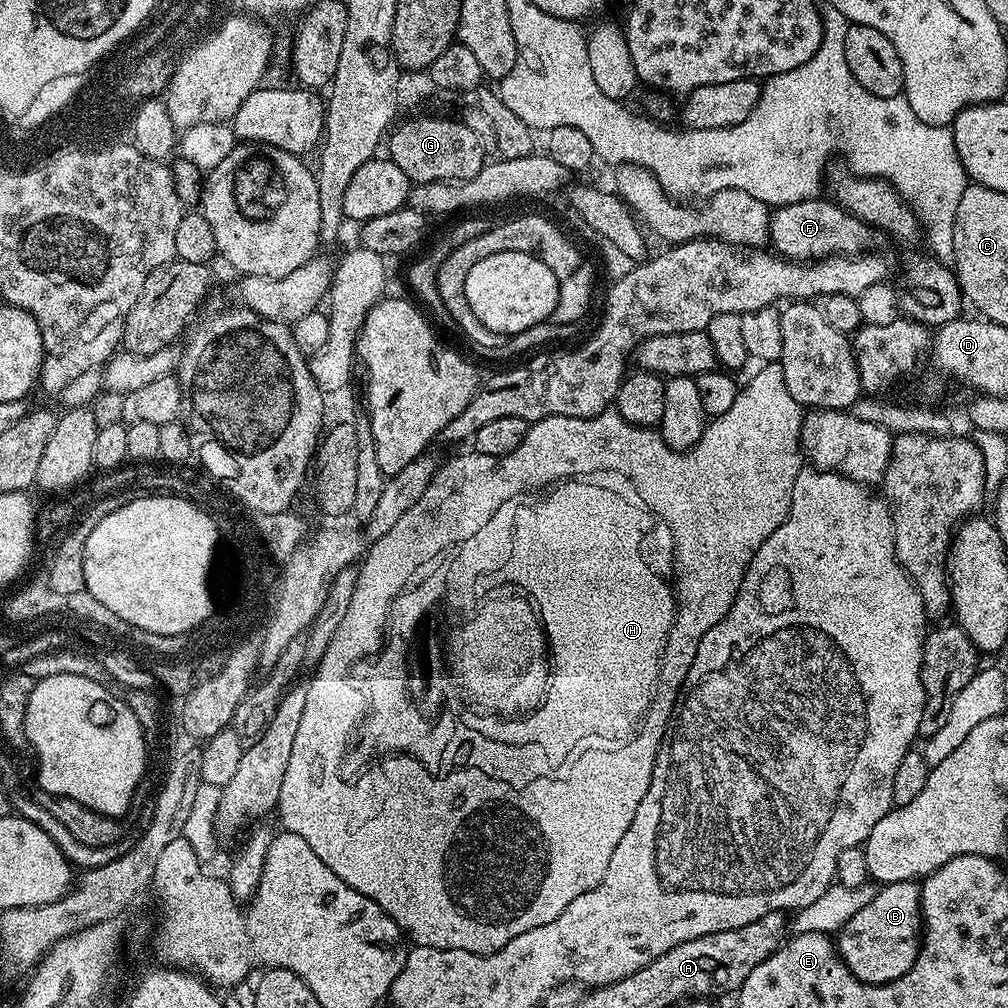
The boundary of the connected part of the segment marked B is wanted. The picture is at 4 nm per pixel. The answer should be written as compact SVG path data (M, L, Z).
M914 880L894 882L883 885L879 890L869 895L868 901L860 905L860 909L852 913L850 922L840 924L840 937L835 937L834 943L838 955L844 965L864 984L889 984L892 980L902 978L914 966L920 953L922 939L922 917L920 914L920 884Z

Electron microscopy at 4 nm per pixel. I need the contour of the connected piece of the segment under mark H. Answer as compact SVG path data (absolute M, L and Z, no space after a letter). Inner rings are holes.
M775 362L775 363L761 363L761 364L760 364L760 365L759 365L759 367L758 367L758 368L760 368L760 369L758 369L758 370L757 370L757 372L756 372L756 373L754 373L754 374L753 374L753 376L752 376L752 377L750 377L750 378L749 378L749 380L748 380L748 381L746 381L746 382L745 382L745 384L744 384L744 381L743 381L743 384L742 384L742 387L741 387L741 388L740 388L740 389L739 389L739 391L737 391L737 393L736 393L736 397L735 397L735 398L734 398L734 403L732 403L732 404L731 404L731 405L730 405L730 410L726 410L726 414L722 414L722 415L721 415L721 416L713 416L713 417L711 417L711 419L709 419L709 420L708 420L708 421L707 421L707 423L705 423L705 426L704 426L704 432L703 432L703 433L702 433L702 434L701 434L701 436L700 436L700 437L699 437L699 438L698 438L698 442L697 442L697 443L696 443L696 444L695 444L695 446L693 446L693 448L686 448L686 449L683 449L683 450L677 450L677 449L674 449L674 448L672 448L672 447L670 447L670 446L669 446L669 444L668 444L668 443L667 443L667 442L665 442L665 441L664 441L664 440L663 440L663 439L662 439L662 437L660 437L660 433L659 433L659 431L656 431L656 430L653 430L653 429L651 429L651 428L639 428L639 427L638 427L638 426L634 426L634 425L633 425L633 424L628 424L628 423L626 423L626 422L625 422L625 421L624 421L624 419L622 419L622 417L620 417L620 416L619 416L619 414L618 414L618 413L617 413L617 412L616 412L616 411L614 411L614 410L609 410L609 411L607 411L607 412L600 412L600 413L599 413L599 414L598 414L598 415L596 415L596 416L591 416L591 417L590 417L590 418L566 418L566 417L565 417L565 416L551 416L551 417L550 417L550 418L546 418L546 419L545 419L545 420L537 420L537 421L535 421L535 423L533 423L533 424L532 424L532 425L531 425L531 427L529 427L529 430L528 430L528 433L527 433L527 434L526 434L526 438L522 438L522 446L518 446L518 450L514 450L514 451L513 451L513 452L511 452L511 453L510 453L510 454L506 454L506 455L505 455L505 456L487 456L487 455L486 455L486 454L478 454L478 453L477 453L477 452L474 452L474 451L471 451L471 450L468 450L468 451L465 451L465 452L466 452L466 454L465 454L465 456L456 456L456 457L454 457L454 458L453 458L453 460L448 460L448 461L446 461L446 462L445 462L445 464L444 464L444 462L443 462L443 463L441 463L441 464L440 464L440 465L439 465L439 467L437 467L437 469L436 469L436 472L435 472L435 473L433 473L433 475L432 475L432 481L431 481L431 482L430 482L430 484L429 484L429 486L427 486L427 487L426 487L426 490L424 490L424 491L423 491L423 493L422 493L422 498L420 498L420 499L418 499L418 502L416 502L416 503L415 503L415 504L414 504L414 506L411 506L411 508L410 508L410 509L407 509L407 510L406 510L406 512L405 512L405 514L404 514L404 515L402 515L402 518L400 518L400 519L399 519L399 520L398 520L398 522L396 522L396 523L395 523L395 525L394 525L394 526L393 526L393 527L391 527L391 529L390 529L390 530L389 530L389 531L387 531L387 533L386 533L386 534L385 534L385 535L383 535L383 536L382 536L382 538L378 538L378 540L377 540L377 541L376 541L376 542L374 542L374 543L373 543L373 544L372 544L372 546L371 546L371 547L369 547L369 548L368 548L368 549L367 549L367 551L365 551L365 552L364 552L364 554L365 554L365 556L364 556L364 565L362 565L362 566L361 566L361 565L359 565L359 568L358 568L358 582L357 582L357 583L356 583L356 585L355 585L355 586L354 586L354 598L350 598L350 607L349 607L349 608L347 608L347 610L346 610L346 614L345 614L345 616L343 616L343 617L342 617L342 626L338 626L338 630L337 630L337 632L336 632L336 633L335 633L335 634L334 634L334 638L330 638L330 646L328 646L328 647L327 647L327 648L326 648L326 654L322 654L322 658L321 658L321 659L320 659L320 663L319 663L319 664L317 664L317 665L315 665L315 668L314 668L314 671L313 671L313 672L316 672L316 673L314 673L314 674L313 674L313 676L312 676L312 680L311 680L311 679L309 679L309 680L308 680L308 681L307 681L307 685L308 685L308 690L307 690L307 692L306 692L306 707L305 707L305 708L304 708L304 711L303 711L303 713L302 713L302 718L301 718L301 719L300 719L300 723L299 723L299 725L298 725L298 731L297 731L297 734L296 734L296 737L295 737L295 738L294 738L294 747L293 747L293 750L292 750L292 753L290 753L290 762L289 762L289 764L287 764L287 765L286 765L286 775L284 775L284 777L282 777L282 794L281 794L281 795L280 795L280 802L279 802L279 805L278 805L278 813L279 813L279 812L280 812L280 820L281 820L281 822L282 822L282 823L284 823L284 824L281 824L281 825L282 825L282 828L283 828L283 831L285 831L285 832L293 832L293 833L294 833L294 834L298 834L298 838L303 838L303 839L304 839L304 841L306 841L306 842L307 842L307 844L308 844L308 845L310 845L310 850L314 850L314 854L318 854L318 858L322 858L322 862L326 862L326 866L330 866L330 870L334 870L334 874L338 874L338 878L342 878L342 882L346 882L346 883L347 883L347 884L349 884L349 886L350 886L350 887L351 887L351 888L353 888L353 889L354 889L354 890L358 890L358 894L362 894L362 895L363 895L363 896L371 896L371 897L372 897L372 900L373 900L373 901L374 901L374 902L378 902L378 903L379 903L379 904L380 904L380 905L381 905L381 906L382 906L382 910L383 910L383 911L384 911L384 912L388 912L388 913L389 913L389 914L390 914L390 918L391 918L391 919L392 919L392 920L394 920L394 921L396 921L396 925L397 925L397 926L398 926L398 927L399 927L399 928L401 928L401 929L403 929L403 930L402 930L402 931L403 931L403 933L404 933L404 935L405 935L405 937L408 937L408 938L410 938L410 937L412 937L412 936L411 936L411 935L412 935L412 934L414 934L414 935L416 935L416 936L420 936L420 938L418 938L418 940L419 940L419 943L420 943L420 944L431 944L431 945L433 945L433 946L435 946L435 947L437 947L437 948L449 948L449 949L450 949L450 950L466 950L466 951L467 951L467 952L478 952L478 953L481 953L481 954L487 954L487 953L490 953L490 952L497 952L497 950L498 950L498 949L499 949L499 948L501 948L501 947L502 947L502 946L506 946L506 942L507 942L507 941L508 941L508 940L509 940L509 939L510 939L510 938L518 938L518 934L526 934L526 930L534 930L534 926L546 926L546 922L554 922L554 918L558 918L558 914L562 914L562 910L566 910L566 906L570 906L570 902L574 902L574 898L578 898L578 894L586 894L586 890L594 890L594 886L598 886L598 882L602 882L602 874L606 874L606 866L610 866L610 858L611 858L611 856L612 856L612 855L613 855L613 854L614 854L614 846L618 846L618 842L622 842L622 834L626 834L626 830L630 830L630 829L631 829L631 828L633 828L633 827L634 827L634 814L638 814L638 806L639 806L639 805L640 805L640 803L641 803L641 802L642 802L642 798L646 798L646 790L650 790L650 778L651 778L651 777L652 777L652 775L653 775L653 774L654 774L654 762L655 762L655 761L656 761L656 759L657 759L657 758L658 758L658 750L659 750L659 749L660 749L660 740L661 740L661 739L662 739L662 738L663 738L663 736L664 736L664 732L665 732L665 730L666 730L666 729L667 729L667 728L668 728L668 720L669 720L669 719L670 719L670 718L671 718L671 716L672 716L672 707L674 707L674 706L675 706L675 705L676 705L676 700L677 700L677 698L679 698L679 696L680 696L680 688L681 688L681 686L682 686L682 685L683 685L683 684L684 684L684 683L685 683L685 682L686 682L686 674L690 674L690 666L694 666L694 658L695 658L695 657L696 657L696 655L697 655L697 654L698 654L698 642L702 642L702 634L706 634L706 630L710 630L710 626L718 626L718 622L722 622L722 618L726 618L726 614L727 614L727 613L728 613L728 611L729 611L729 610L730 610L730 606L731 606L731 605L732 605L732 603L733 603L733 602L734 602L734 598L735 598L735 597L736 597L736 595L737 595L737 594L738 594L738 590L739 590L739 589L740 589L740 587L741 587L741 586L742 586L742 582L743 582L743 581L744 581L744 575L745 575L745 574L746 574L746 570L747 570L747 569L748 569L748 567L749 567L749 566L750 566L750 562L751 562L751 561L752 561L752 559L753 559L753 558L754 558L754 554L755 554L755 553L756 553L756 551L758 551L758 549L759 549L759 548L760 548L760 547L761 547L761 546L762 546L762 542L766 542L766 538L770 538L770 534L774 534L774 530L778 530L778 526L782 526L782 522L783 522L783 521L784 521L784 520L785 520L785 518L786 518L786 517L788 517L788 511L789 511L789 510L790 510L790 498L791 498L791 497L792 497L792 491L793 491L793 490L794 490L794 482L795 482L795 481L796 481L796 479L797 479L797 478L798 478L798 474L799 474L799 473L800 473L800 472L801 472L801 470L802 470L802 428L801 428L801 425L803 425L803 423L804 423L804 417L805 417L805 415L806 415L806 412L805 412L805 409L804 409L804 408L803 408L803 407L802 407L802 406L801 406L801 404L799 404L799 403L798 403L798 402L794 402L794 398L790 398L790 390L786 390L786 378L785 378L785 377L784 377L784 375L783 375L783 374L782 374L782 366L781 366L781 365L780 365L780 364L779 364L779 363L778 363L778 362ZM684 548L688 548L688 560L689 560L689 562L690 562L690 563L692 563L692 565L690 565L690 566L689 566L689 568L688 568L688 573L686 573L686 574L685 574L685 576L684 576ZM504 600L520 600L520 604L524 604L524 608L528 608L528 612L532 612L532 620L540 620L540 624L541 624L541 626L542 626L542 627L544 627L544 633L543 633L543 634L541 634L541 636L460 636L460 632L464 632L464 628L468 628L468 624L472 624L472 620L476 620L476 616L480 616L480 612L484 612L484 611L486 611L486 610L487 610L487 609L488 609L488 608L492 608L492 604L504 604ZM384 764L392 764L392 768L388 768L388 776L384 776L384 784L376 784L376 772L384 772ZM360 780L372 780L372 784L368 784L368 788L364 788L364 784L360 784Z

